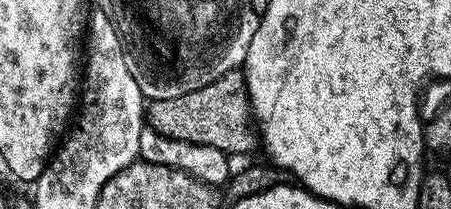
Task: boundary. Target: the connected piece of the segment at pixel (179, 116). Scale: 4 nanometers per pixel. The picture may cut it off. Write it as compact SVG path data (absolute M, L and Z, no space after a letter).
M240 69L226 71L222 79L206 83L206 87L198 87L198 91L186 91L186 95L174 95L174 99L148 101L146 125L170 139L218 147L218 151L229 155L248 153L258 145L258 130L252 115L252 101L248 97L248 84Z

